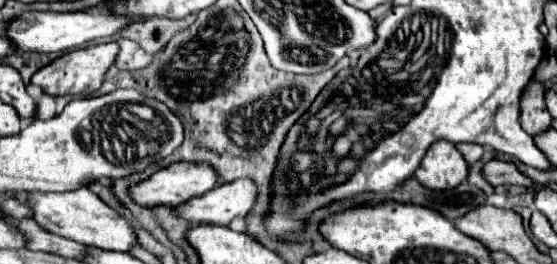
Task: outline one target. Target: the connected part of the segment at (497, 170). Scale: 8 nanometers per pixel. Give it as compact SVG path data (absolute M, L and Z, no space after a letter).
M490 160L482 166L482 176L490 186L502 184L518 184L518 186L532 186L532 180L526 178L514 164L502 160Z

